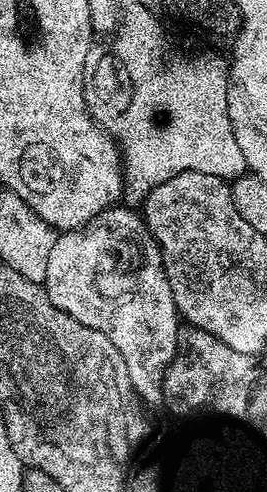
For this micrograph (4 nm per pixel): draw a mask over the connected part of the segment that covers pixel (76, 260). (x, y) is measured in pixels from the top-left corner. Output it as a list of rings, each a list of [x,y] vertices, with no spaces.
[[[118,204],[104,210],[98,218],[91,219],[78,230],[58,233],[51,248],[51,256],[47,256],[47,276],[43,285],[51,305],[64,310],[79,324],[103,332],[115,344],[123,356],[123,364],[127,364],[127,376],[134,395],[145,404],[157,401],[160,403],[163,398],[161,381],[165,378],[165,369],[179,353],[179,315],[171,296],[171,284],[167,280],[165,266],[161,262],[161,249],[145,227],[144,217],[133,210],[136,209]]]

